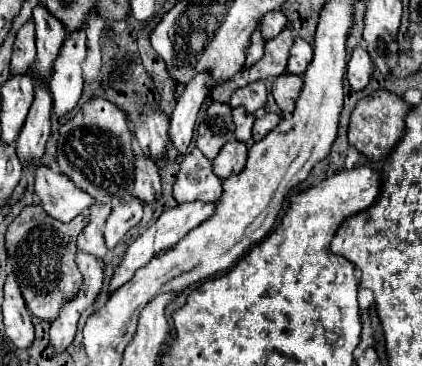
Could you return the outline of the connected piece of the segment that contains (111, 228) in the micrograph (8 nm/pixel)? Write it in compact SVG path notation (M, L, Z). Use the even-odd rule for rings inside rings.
M132 197L126 203L120 203L112 209L112 213L106 219L104 227L104 241L108 249L114 249L116 243L126 235L130 227L134 227L142 219L142 201Z

